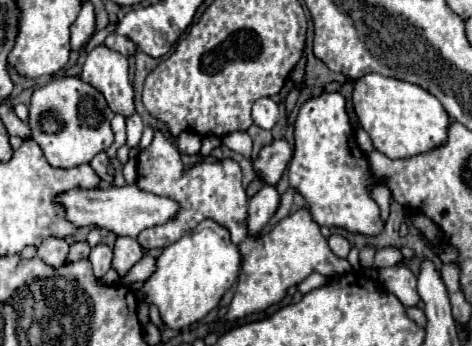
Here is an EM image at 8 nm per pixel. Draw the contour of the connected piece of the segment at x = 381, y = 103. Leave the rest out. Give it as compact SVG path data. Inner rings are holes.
M380 74L362 76L354 86L354 110L374 148L386 154L390 160L402 160L430 152L432 148L444 146L448 140L450 116L442 104L424 88L404 80Z

